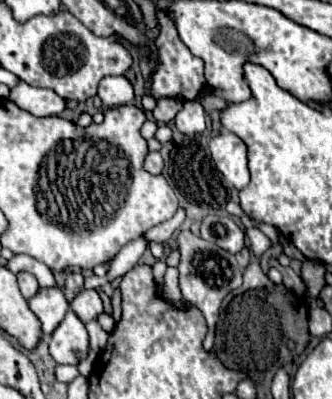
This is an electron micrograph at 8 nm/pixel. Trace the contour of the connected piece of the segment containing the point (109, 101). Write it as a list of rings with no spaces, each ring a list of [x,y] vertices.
[[[105,76],[99,82],[99,92],[97,96],[101,98],[105,108],[115,108],[129,104],[133,100],[133,86],[125,76]]]

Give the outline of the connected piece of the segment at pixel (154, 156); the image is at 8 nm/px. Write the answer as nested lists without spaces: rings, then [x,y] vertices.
[[[149,152],[145,158],[145,170],[149,174],[161,174],[163,170],[163,158],[159,152]]]

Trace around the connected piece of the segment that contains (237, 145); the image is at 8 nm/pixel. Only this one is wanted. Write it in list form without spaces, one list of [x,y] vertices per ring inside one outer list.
[[[221,132],[209,142],[211,158],[215,162],[215,168],[223,174],[223,180],[237,188],[243,190],[249,184],[249,168],[247,168],[247,148],[231,132]]]

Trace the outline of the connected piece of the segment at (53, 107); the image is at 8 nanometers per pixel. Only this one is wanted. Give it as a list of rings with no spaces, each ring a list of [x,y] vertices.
[[[18,82],[11,90],[9,100],[33,116],[57,116],[65,110],[65,100],[53,90],[29,86],[25,82]]]

